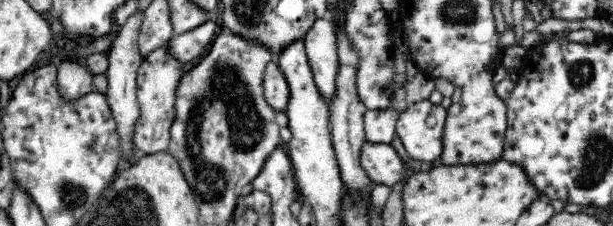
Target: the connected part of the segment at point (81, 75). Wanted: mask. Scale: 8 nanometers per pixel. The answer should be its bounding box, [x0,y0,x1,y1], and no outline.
[58,63,95,102]

